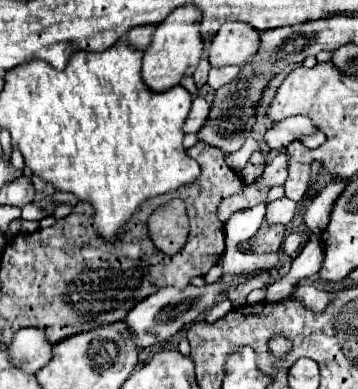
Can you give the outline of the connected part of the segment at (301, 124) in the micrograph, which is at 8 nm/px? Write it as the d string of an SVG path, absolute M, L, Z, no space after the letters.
M290 117L286 121L276 123L272 129L268 129L264 141L270 149L278 151L278 149L286 149L288 143L294 141L294 135L312 133L312 131L316 131L316 127L308 117Z

